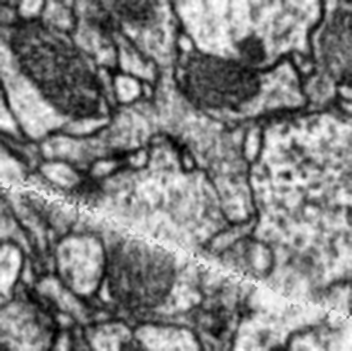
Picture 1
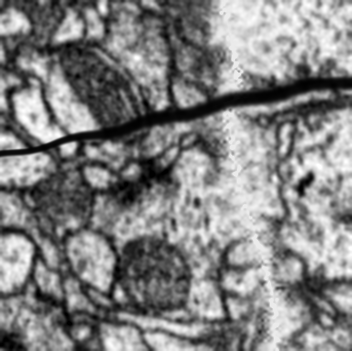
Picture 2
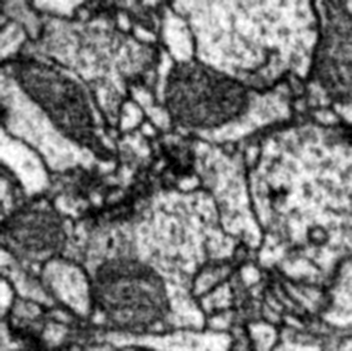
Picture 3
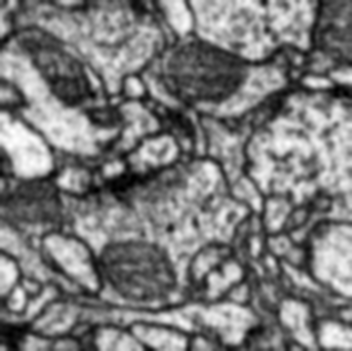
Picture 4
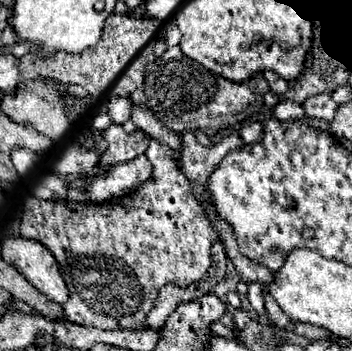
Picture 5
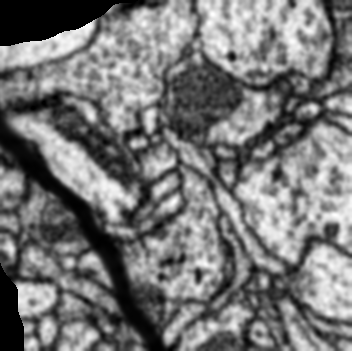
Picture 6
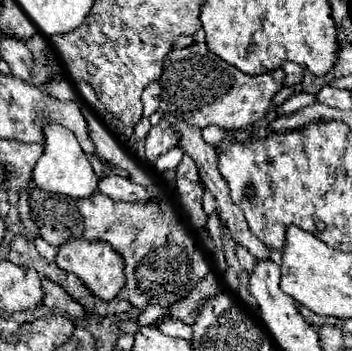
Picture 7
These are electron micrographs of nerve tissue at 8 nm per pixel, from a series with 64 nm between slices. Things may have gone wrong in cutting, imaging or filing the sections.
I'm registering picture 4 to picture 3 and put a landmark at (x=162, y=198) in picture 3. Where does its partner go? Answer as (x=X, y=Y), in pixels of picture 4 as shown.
(x=163, y=166)

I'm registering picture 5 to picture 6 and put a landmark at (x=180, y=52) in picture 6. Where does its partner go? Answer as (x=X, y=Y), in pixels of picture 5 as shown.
(x=162, y=45)

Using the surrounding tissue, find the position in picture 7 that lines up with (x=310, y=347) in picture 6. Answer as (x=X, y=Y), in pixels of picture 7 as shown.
(x=298, y=338)

